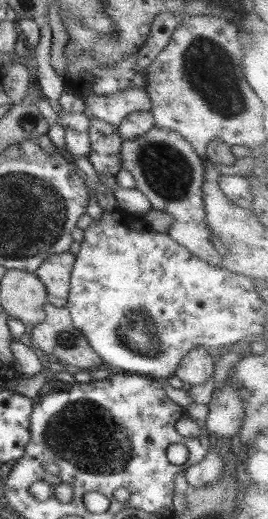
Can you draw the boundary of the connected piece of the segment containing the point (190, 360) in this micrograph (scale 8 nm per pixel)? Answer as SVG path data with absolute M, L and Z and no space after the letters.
M200 346L195 348L186 353L186 357L182 359L174 375L184 381L186 388L204 383L214 374L215 370L216 359L206 351L207 347L204 349L200 349Z

